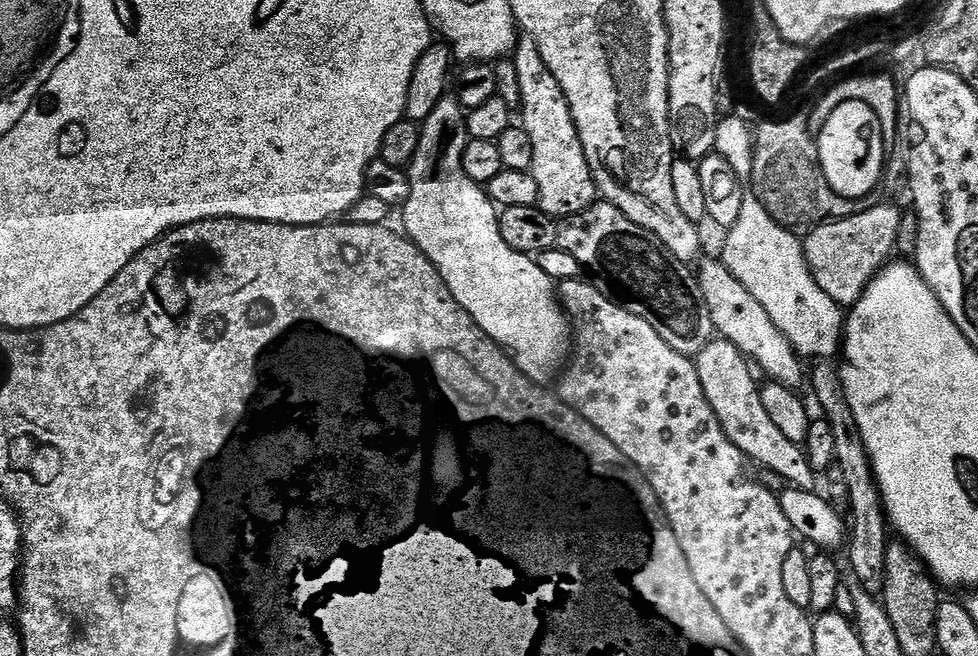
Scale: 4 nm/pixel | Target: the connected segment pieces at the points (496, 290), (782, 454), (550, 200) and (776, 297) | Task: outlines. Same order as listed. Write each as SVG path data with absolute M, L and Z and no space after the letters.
M449 94L420 124L418 154L406 172L411 194L402 207L403 231L426 254L476 325L511 353L525 376L548 386L569 363L574 348L570 321L558 299L557 285L542 274L533 257L506 246L497 205L466 174L462 158L469 139L465 109Z
M714 338L694 359L706 402L710 402L726 438L730 438L730 442L734 442L734 446L738 446L738 450L742 450L749 461L757 460L759 467L769 467L775 473L782 474L789 485L801 488L803 492L819 493L817 469L808 461L805 449L790 442L790 438L786 438L786 434L774 426L766 406L762 404L761 385L750 378L747 369L749 361L738 350L738 346L726 339Z
M521 35L517 39L514 63L518 70L518 86L522 86L522 126L530 134L530 142L534 142L536 151L531 173L540 191L538 207L553 218L574 217L597 203L598 189L572 117L572 108L558 78L554 78L546 62L542 62L542 54L538 54L538 42L534 42L534 38Z
M755 194L745 195L742 214L727 236L723 264L742 286L746 286L746 290L750 290L750 294L754 294L754 298L758 298L790 346L794 346L796 355L801 358L831 357L828 355L835 348L837 351L844 339L846 312L830 298L830 294L826 294L826 290L822 290L822 286L818 286L818 282L814 282L814 274L804 257L801 237L774 222Z

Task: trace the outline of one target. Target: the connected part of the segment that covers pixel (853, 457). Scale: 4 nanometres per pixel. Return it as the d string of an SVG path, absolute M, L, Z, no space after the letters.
M820 362L816 369L811 369L810 384L812 380L812 392L820 403L823 415L832 424L837 437L835 463L840 464L839 475L845 480L845 487L849 490L848 502L852 506L852 524L850 520L850 544L852 540L852 564L850 570L858 574L862 580L862 586L868 592L880 594L884 591L884 579L886 578L886 550L890 543L890 525L884 511L880 486L876 482L876 475L872 472L872 460L868 457L868 451L864 443L858 438L844 440L843 436L853 431L852 411L848 409L848 400L844 396L844 381L839 367L832 362Z

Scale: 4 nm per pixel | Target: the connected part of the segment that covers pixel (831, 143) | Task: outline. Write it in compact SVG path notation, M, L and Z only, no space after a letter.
M845 98L842 106L838 106L838 110L834 110L834 114L830 114L828 121L819 125L818 132L820 132L818 159L826 174L826 182L830 182L830 186L835 192L847 200L863 201L863 196L870 195L879 186L880 179L884 176L884 143L886 143L886 137L880 125L880 118L876 115L876 109L866 106L864 100Z

